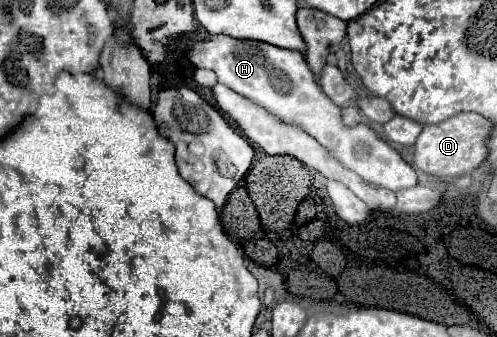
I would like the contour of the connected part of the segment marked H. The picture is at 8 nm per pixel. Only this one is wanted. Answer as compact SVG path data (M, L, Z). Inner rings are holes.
M225 34L219 36L211 36L207 40L197 40L193 44L193 48L187 52L187 58L191 60L193 66L197 68L209 68L217 74L219 82L225 84L227 88L235 90L237 94L249 98L251 102L255 102L257 106L269 110L273 116L277 116L279 120L283 120L285 124L295 124L299 128L303 128L307 134L311 134L317 142L321 142L329 154L333 154L347 170L353 170L355 174L359 174L365 182L375 184L375 186L383 186L387 190L403 190L403 188L411 188L417 184L417 174L415 170L401 158L401 154L391 148L387 142L383 142L369 126L365 124L357 124L353 128L345 126L341 122L341 108L337 104L333 104L323 90L317 86L313 72L309 70L305 56L297 50L285 50L267 42L255 42L255 40L237 40Z

